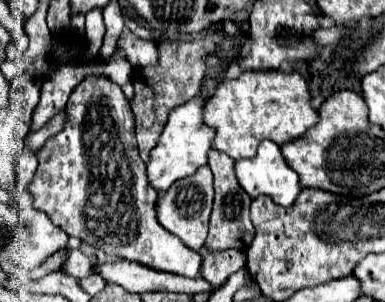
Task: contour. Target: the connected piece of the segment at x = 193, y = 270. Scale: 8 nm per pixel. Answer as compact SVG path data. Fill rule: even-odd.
M88 75L72 91L64 113L64 129L52 135L38 151L38 169L30 185L36 209L46 211L52 217L52 221L68 235L78 237L84 243L94 245L96 249L102 249L106 255L136 261L162 271L180 273L184 277L198 277L202 263L200 253L188 249L176 235L162 229L156 217L158 191L152 189L152 185L148 183L146 165L144 161L140 161L134 131L134 115L122 87L110 81L108 77Z

